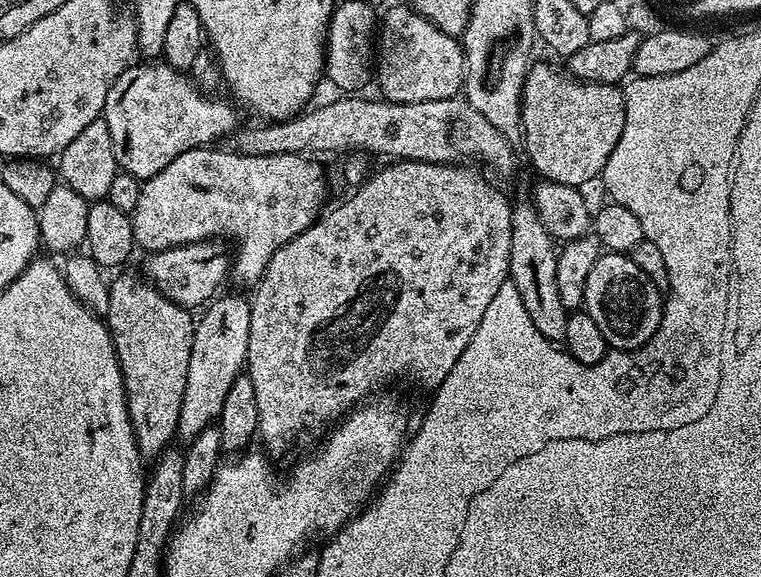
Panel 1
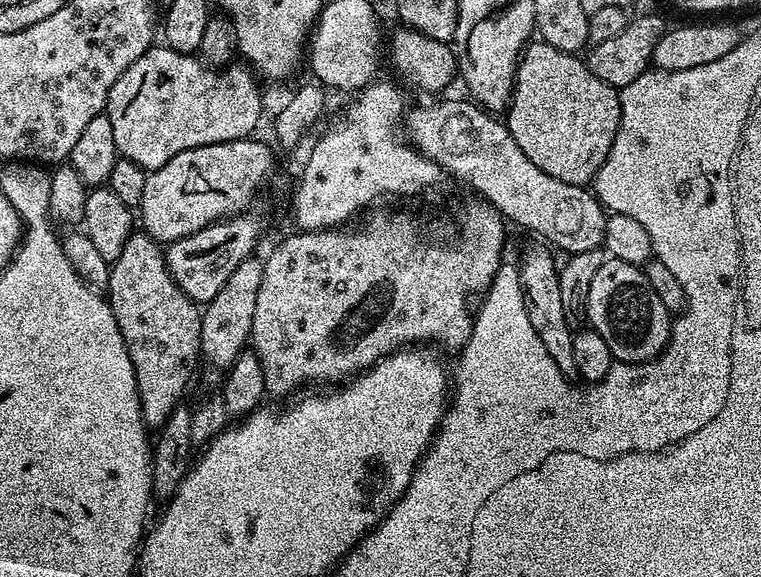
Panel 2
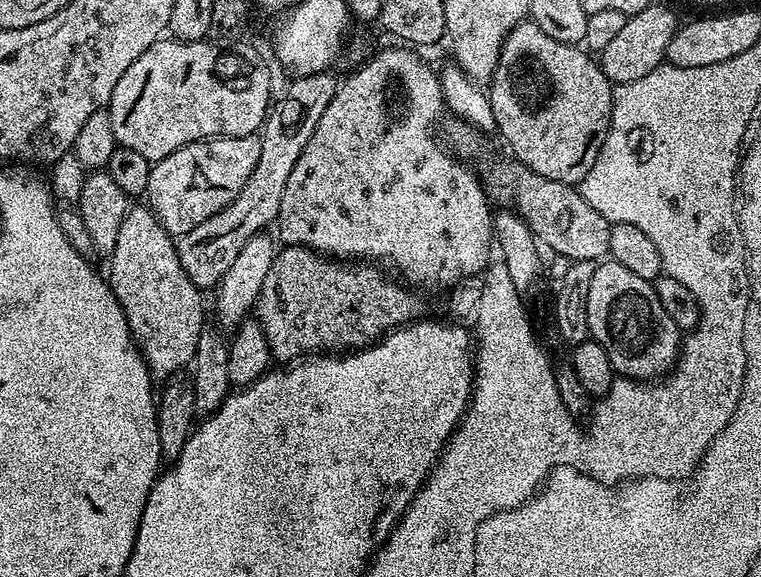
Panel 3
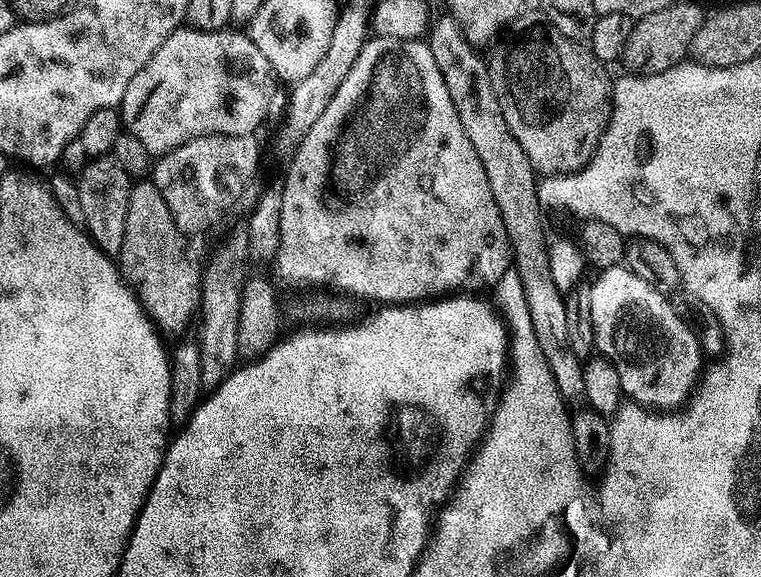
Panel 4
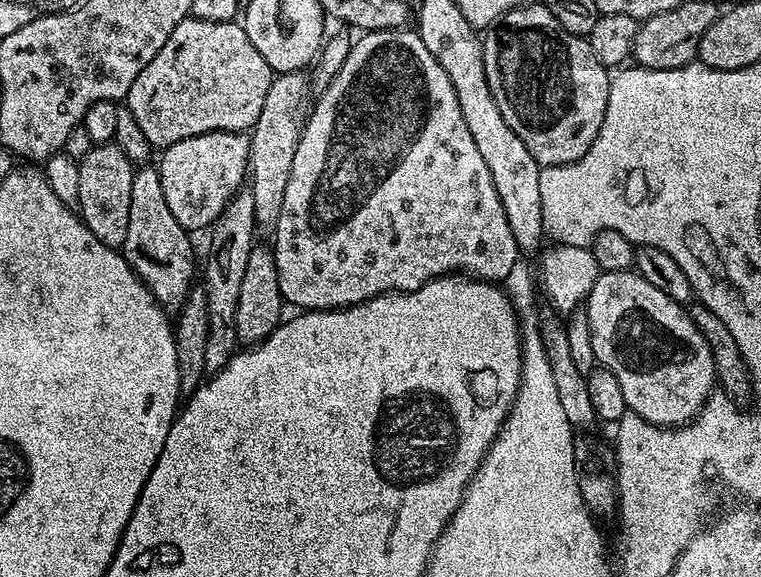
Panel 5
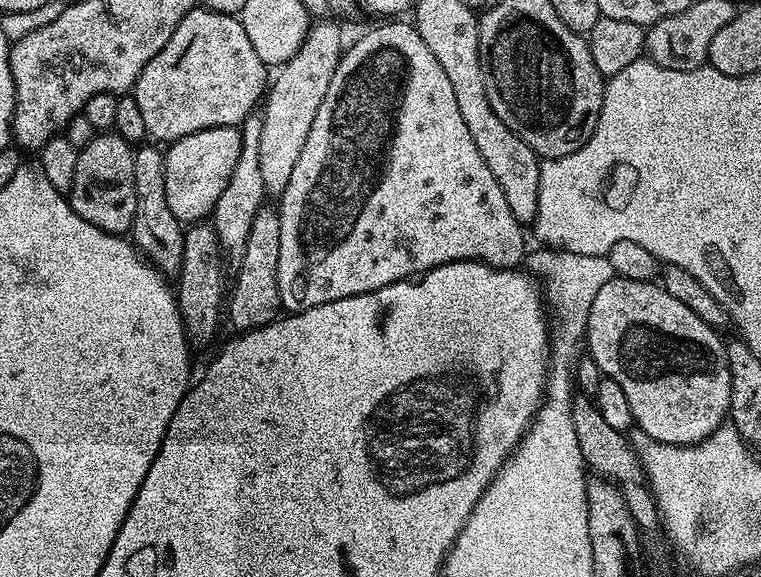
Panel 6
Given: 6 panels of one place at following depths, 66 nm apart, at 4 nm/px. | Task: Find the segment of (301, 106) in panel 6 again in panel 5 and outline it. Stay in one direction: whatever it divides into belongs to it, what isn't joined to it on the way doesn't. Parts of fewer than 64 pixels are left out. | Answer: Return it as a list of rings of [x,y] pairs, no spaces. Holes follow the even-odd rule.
[[[303,71],[282,73],[273,79],[270,86],[270,94],[266,94],[266,102],[262,102],[262,114],[258,114],[254,127],[250,132],[252,152],[248,156],[250,169],[250,191],[254,198],[254,214],[256,215],[256,227],[261,233],[271,233],[275,229],[278,218],[282,214],[282,198],[286,198],[286,182],[290,182],[290,166],[294,166],[294,150],[298,150],[301,117],[296,117],[300,112],[300,95],[309,91],[310,84]]]

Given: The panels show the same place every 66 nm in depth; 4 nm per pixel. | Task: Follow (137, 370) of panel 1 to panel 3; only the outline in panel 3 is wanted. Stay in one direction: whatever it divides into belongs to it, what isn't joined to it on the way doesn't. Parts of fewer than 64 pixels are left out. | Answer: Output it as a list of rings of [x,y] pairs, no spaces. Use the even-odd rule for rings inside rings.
[[[148,206],[129,207],[126,218],[122,218],[122,227],[118,230],[118,243],[114,246],[111,256],[107,257],[108,272],[106,279],[112,293],[118,298],[122,310],[126,314],[128,329],[148,364],[148,370],[157,381],[164,382],[191,365],[198,350],[198,338],[204,333],[204,300],[202,289],[195,285],[182,268],[177,241],[160,224],[160,219],[152,213]]]

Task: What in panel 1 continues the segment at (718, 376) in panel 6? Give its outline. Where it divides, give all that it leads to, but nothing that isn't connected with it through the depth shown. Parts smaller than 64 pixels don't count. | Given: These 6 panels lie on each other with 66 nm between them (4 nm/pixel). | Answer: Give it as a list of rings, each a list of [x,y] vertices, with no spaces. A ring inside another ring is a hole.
[[[610,251],[597,258],[587,275],[582,308],[594,318],[598,330],[602,330],[602,338],[606,338],[609,349],[622,352],[642,347],[658,330],[664,313],[661,289],[650,282],[631,255]]]

